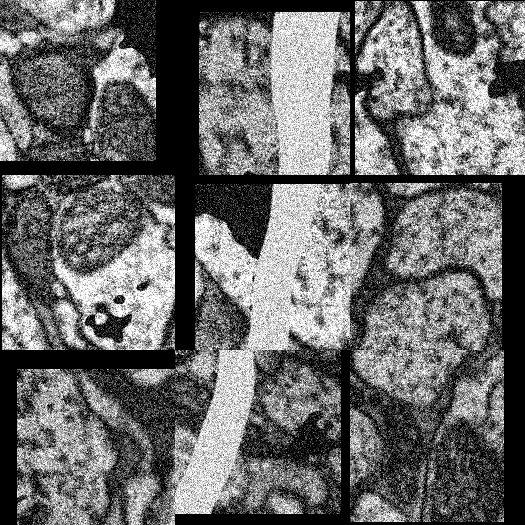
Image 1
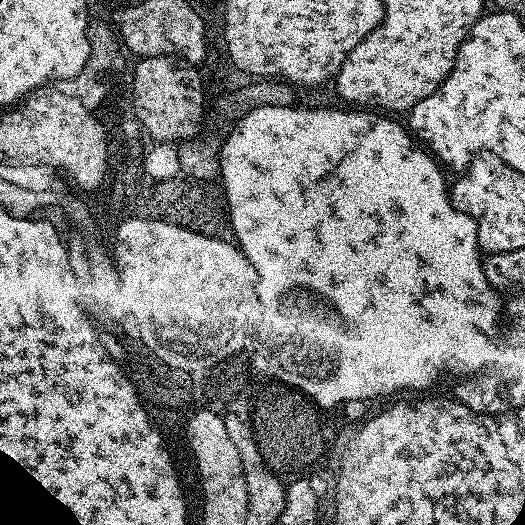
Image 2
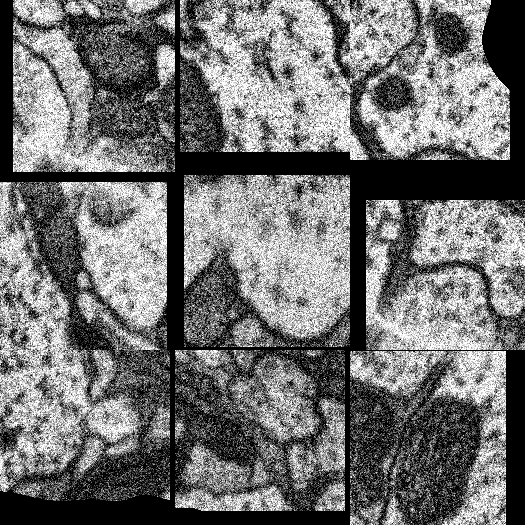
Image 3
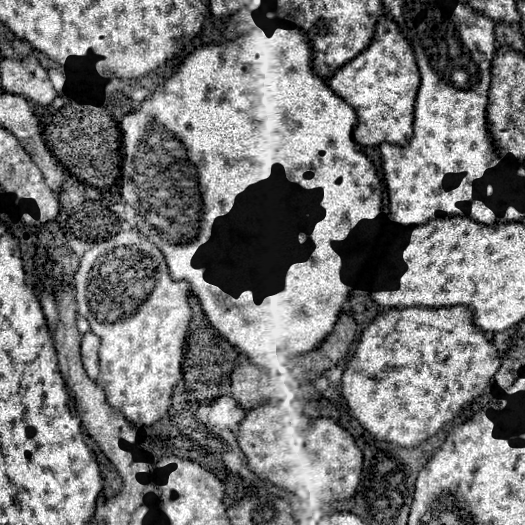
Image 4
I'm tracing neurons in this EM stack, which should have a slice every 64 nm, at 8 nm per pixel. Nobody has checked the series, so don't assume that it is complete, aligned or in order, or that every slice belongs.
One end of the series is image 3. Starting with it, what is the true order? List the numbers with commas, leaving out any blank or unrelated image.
3, 1, 2, 4

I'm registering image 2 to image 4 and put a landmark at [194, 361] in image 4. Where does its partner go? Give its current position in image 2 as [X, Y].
[194, 222]

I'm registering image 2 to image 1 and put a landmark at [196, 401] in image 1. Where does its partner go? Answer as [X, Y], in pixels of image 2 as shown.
[124, 145]

